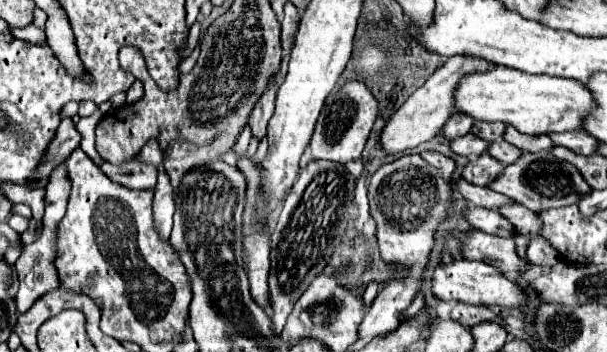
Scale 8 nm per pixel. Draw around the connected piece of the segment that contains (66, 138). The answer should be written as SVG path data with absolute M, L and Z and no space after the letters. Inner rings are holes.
M63 117L59 127L57 128L57 135L51 141L47 155L43 159L43 163L39 165L39 171L35 175L37 183L33 183L31 187L45 187L51 171L81 143L81 133L77 131L75 123L71 117Z

